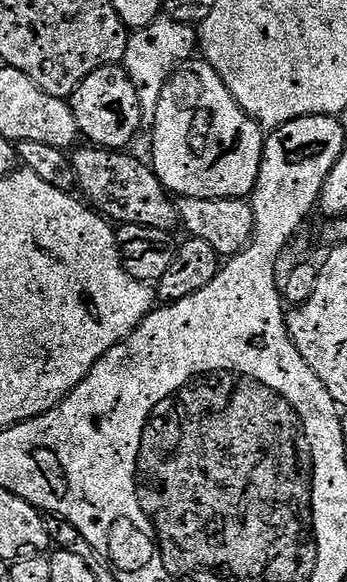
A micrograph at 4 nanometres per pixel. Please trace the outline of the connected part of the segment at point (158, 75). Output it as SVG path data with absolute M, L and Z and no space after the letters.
M165 16L157 17L153 23L146 25L144 28L135 29L129 35L122 66L127 70L127 76L134 84L135 93L138 95L140 119L143 125L150 126L153 123L160 94L162 94L165 84L178 66L193 57L197 46L198 34L191 25L180 23Z

